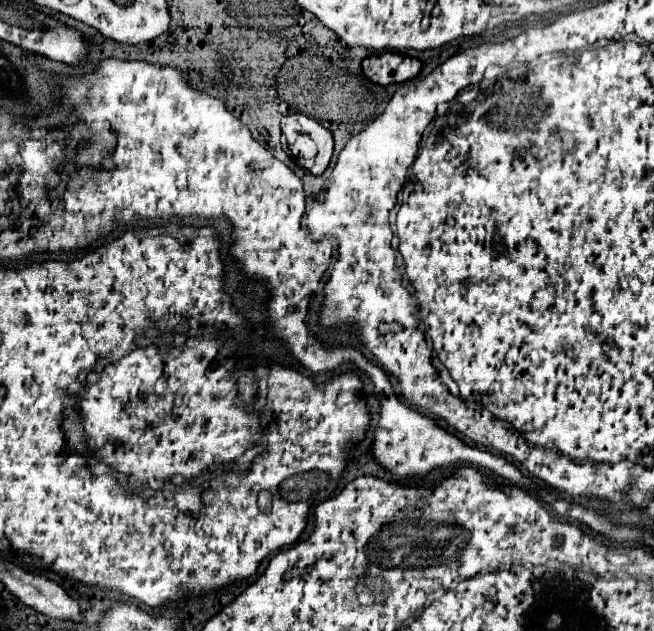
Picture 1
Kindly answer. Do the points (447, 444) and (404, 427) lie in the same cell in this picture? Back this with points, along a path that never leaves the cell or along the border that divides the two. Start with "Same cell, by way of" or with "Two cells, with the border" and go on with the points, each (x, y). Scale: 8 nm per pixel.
Same cell, by way of (443, 439)

